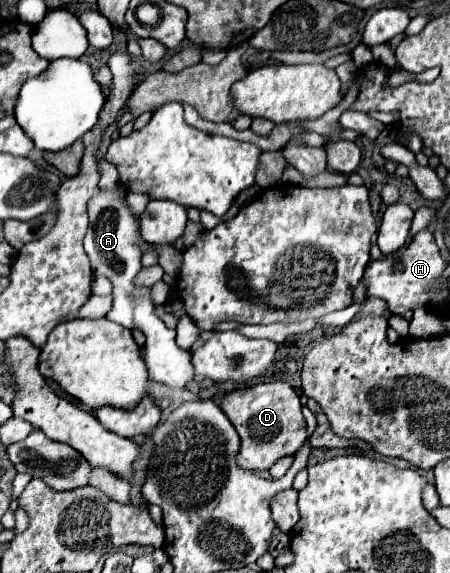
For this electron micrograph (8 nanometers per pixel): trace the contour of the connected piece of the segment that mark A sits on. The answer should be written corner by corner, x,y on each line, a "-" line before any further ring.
116,185
114,189
98,189
98,193
88,203
88,217
90,225
84,237
84,251
92,263
92,271
96,275
102,275
110,279
112,283
112,295
114,305
112,311
106,315
106,319
134,331
142,331
146,335
146,365
150,371
152,381
160,381
168,387
184,387
194,377
190,351
184,351
176,345
176,333
172,329
166,329
166,325
160,321
160,317
154,313
154,303
150,299
150,289
136,285
136,275
142,269
142,251
138,247
140,227
138,217
126,203
126,191

